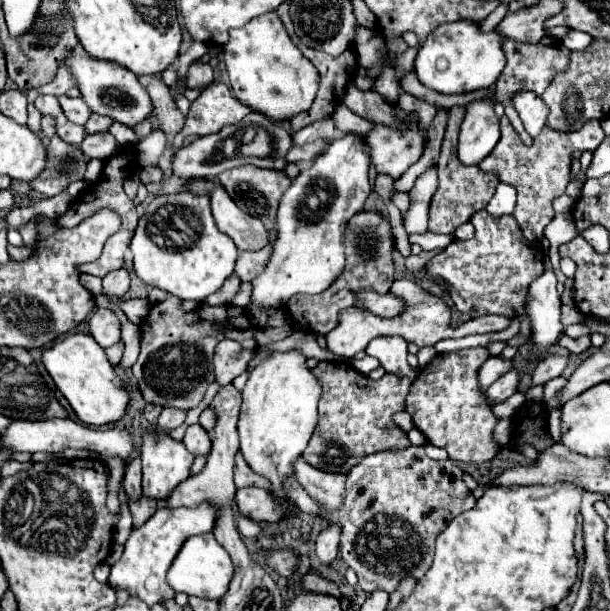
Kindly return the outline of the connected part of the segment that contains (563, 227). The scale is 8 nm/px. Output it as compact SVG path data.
M556 214L552 218L552 222L546 226L544 230L544 238L550 242L549 260L554 272L556 273L559 283L565 283L566 277L560 269L560 256L558 248L564 242L570 242L574 236L578 234L576 226L574 226L574 218L572 214Z

